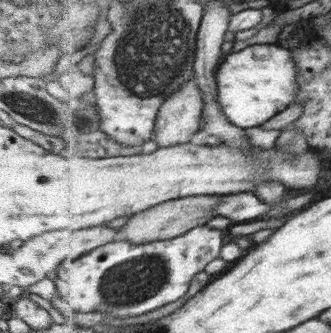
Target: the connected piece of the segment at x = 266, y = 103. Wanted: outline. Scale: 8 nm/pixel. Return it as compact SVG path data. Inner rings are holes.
M256 45L250 49L244 49L240 53L234 53L226 59L218 73L218 83L220 83L220 103L226 109L228 119L238 125L238 127L259 127L266 121L274 119L280 111L286 111L292 103L296 103L298 97L298 67L292 57L292 51L278 47L278 45Z

